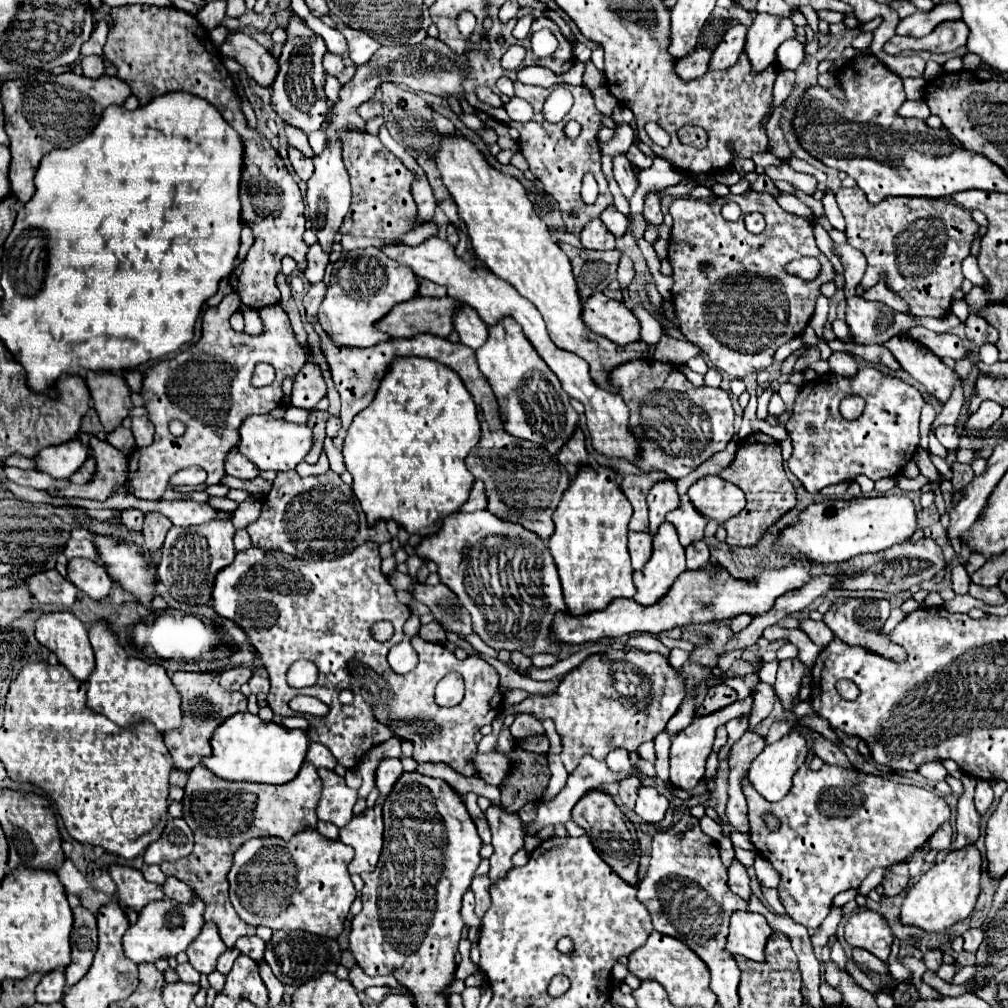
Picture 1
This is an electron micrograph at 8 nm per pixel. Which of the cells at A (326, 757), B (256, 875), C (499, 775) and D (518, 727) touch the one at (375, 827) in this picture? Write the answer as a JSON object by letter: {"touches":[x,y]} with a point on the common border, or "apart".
{"A":"apart","B":{"touches":[353,855]},"C":"apart","D":"apart"}

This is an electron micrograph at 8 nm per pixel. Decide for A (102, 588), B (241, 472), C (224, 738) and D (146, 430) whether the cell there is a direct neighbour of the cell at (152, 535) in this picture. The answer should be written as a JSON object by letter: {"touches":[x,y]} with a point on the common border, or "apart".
{"A":"apart","B":"apart","C":"apart","D":"apart"}

